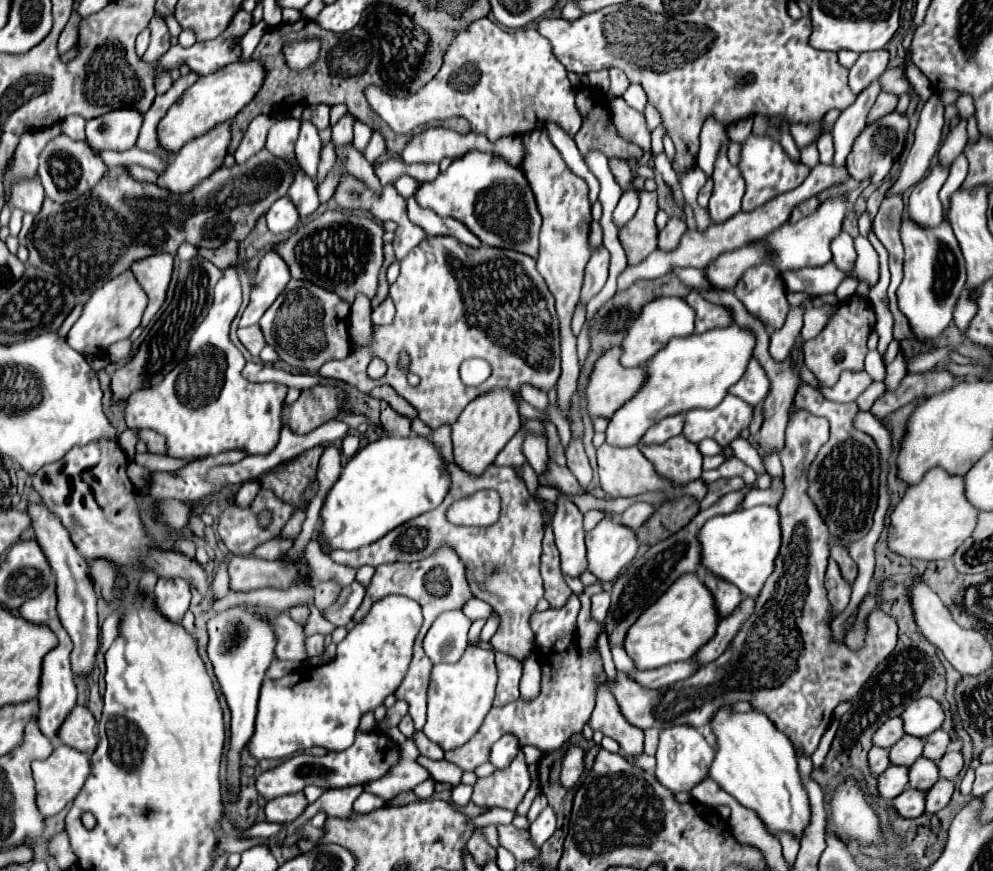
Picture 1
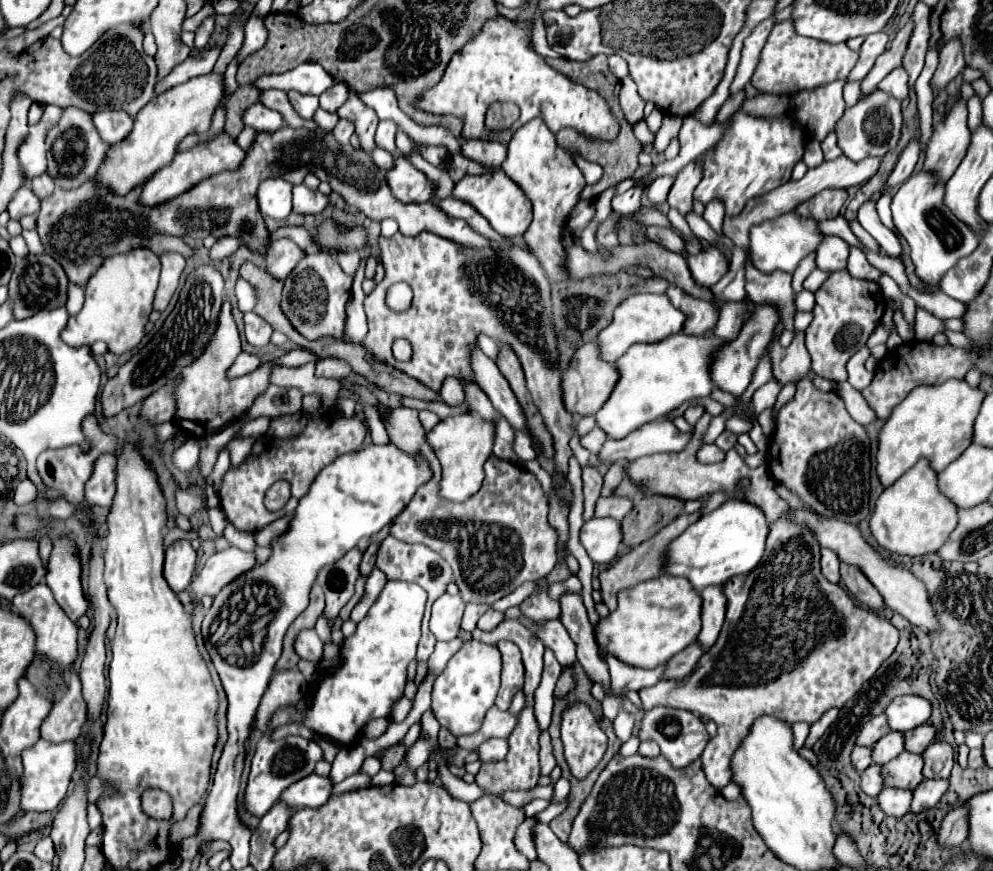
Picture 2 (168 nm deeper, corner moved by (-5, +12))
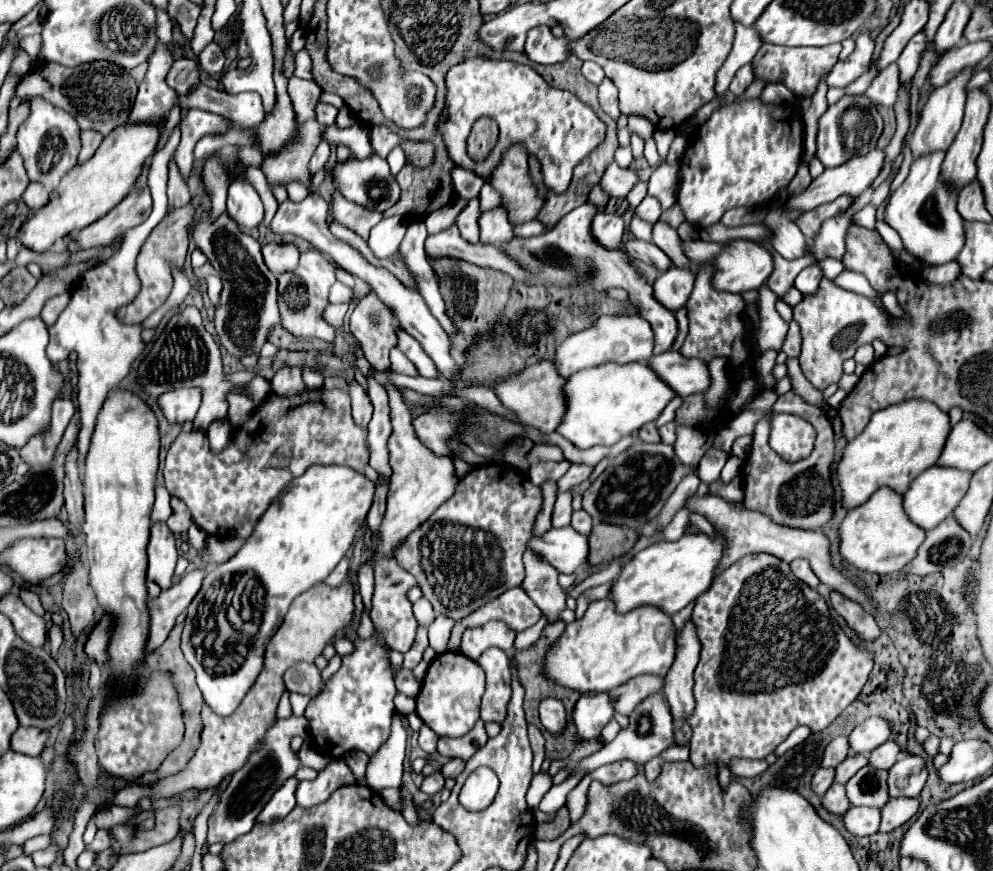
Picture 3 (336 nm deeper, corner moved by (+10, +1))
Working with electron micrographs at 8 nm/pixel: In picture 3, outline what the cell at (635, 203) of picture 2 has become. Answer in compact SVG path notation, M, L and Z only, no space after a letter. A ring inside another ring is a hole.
M594 185L594 187L590 189L590 193L588 193L588 201L590 201L592 205L596 205L596 203L598 203L598 207L602 209L602 207L604 207L604 203L608 201L608 195L602 191L602 187L600 187L600 185Z

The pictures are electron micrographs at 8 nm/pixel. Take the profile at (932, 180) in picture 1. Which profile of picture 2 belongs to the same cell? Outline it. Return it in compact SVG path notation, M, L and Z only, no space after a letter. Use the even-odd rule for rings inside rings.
M957 100L947 112L945 120L933 128L925 156L925 170L935 174L939 184L945 184L961 164L969 140L971 134L967 128L967 106L963 100Z

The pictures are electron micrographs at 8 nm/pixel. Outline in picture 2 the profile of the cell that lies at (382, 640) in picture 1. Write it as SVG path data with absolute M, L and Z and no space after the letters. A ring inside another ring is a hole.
M401 580L387 582L367 616L357 624L355 634L343 640L339 668L317 678L317 686L309 694L311 706L307 710L299 710L297 704L279 708L271 716L269 728L277 730L279 726L297 722L337 744L349 744L369 720L387 718L393 700L403 696L407 666L415 660L421 638L425 604L427 592L419 588L419 584L407 584Z

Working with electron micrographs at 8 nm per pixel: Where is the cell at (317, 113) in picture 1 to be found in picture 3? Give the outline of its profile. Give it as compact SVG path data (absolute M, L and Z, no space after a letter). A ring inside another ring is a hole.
M318 103L318 107L316 107L316 119L318 119L318 123L322 123L322 125L334 125L336 115L338 115L338 109L334 105Z

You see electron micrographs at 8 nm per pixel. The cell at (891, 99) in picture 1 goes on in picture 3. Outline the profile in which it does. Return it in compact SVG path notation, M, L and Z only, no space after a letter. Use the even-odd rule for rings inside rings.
M890 63L870 83L870 87L866 91L866 97L876 105L892 107L894 101L896 101L898 87L900 87L900 69L898 69L898 63Z

